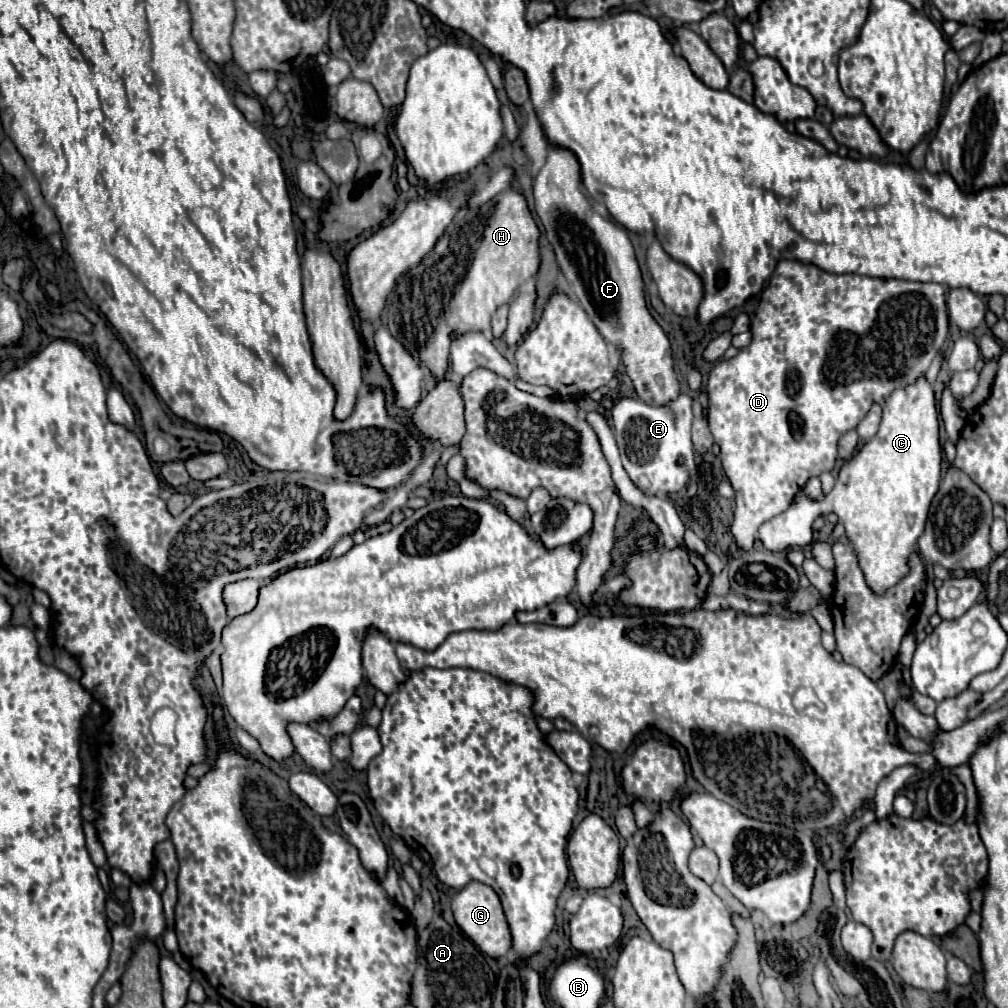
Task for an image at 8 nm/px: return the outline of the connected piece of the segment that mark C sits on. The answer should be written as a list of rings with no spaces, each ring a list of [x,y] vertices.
[[[920,376],[914,384],[904,388],[896,388],[884,402],[882,408],[882,422],[880,430],[874,438],[870,438],[856,456],[844,462],[836,484],[830,494],[822,500],[806,502],[806,494],[798,492],[780,516],[768,520],[760,528],[760,540],[768,552],[786,554],[794,548],[806,548],[812,544],[812,524],[818,516],[836,514],[846,528],[848,540],[854,544],[854,550],[860,560],[860,568],[868,580],[868,586],[874,592],[884,592],[896,582],[900,582],[908,572],[908,556],[914,552],[916,538],[924,532],[924,524],[928,518],[928,508],[938,492],[940,486],[940,472],[942,472],[942,448],[940,448],[940,418],[938,418],[938,402],[932,384],[926,376]]]

